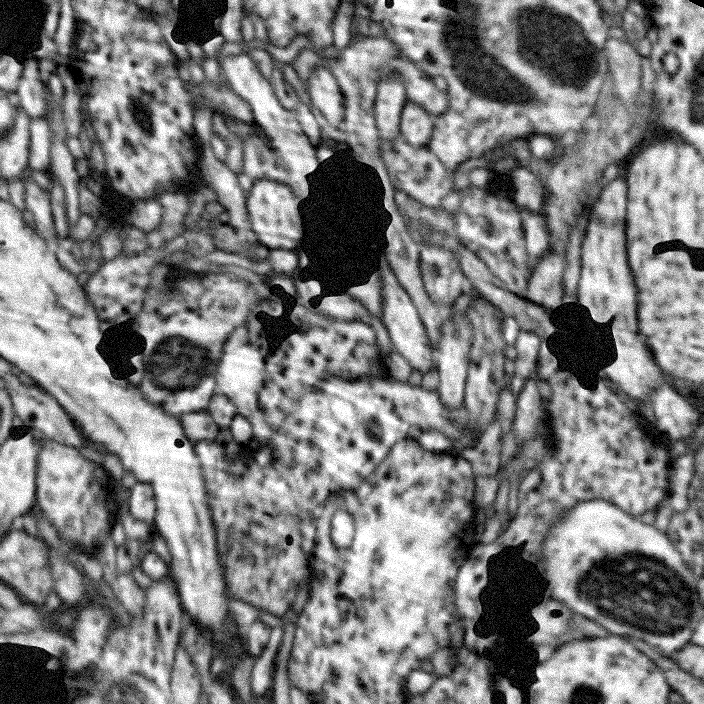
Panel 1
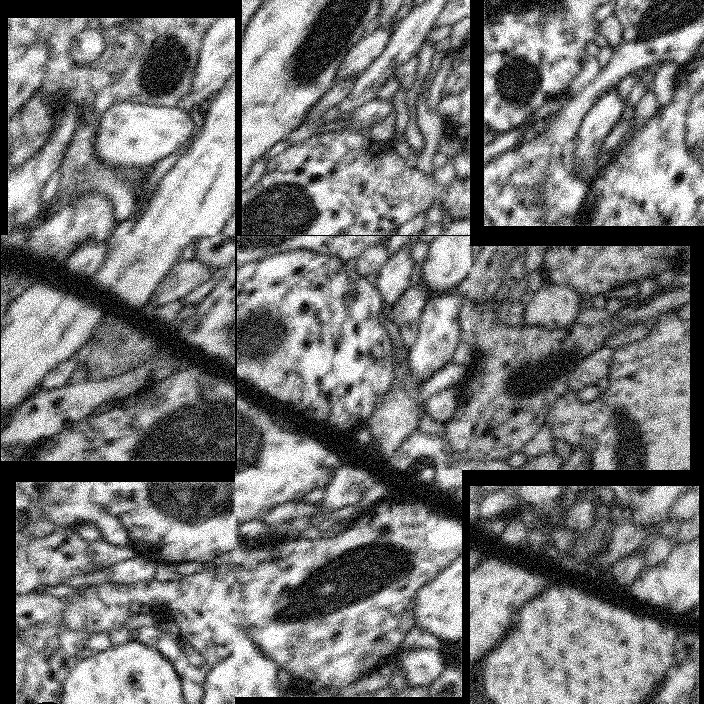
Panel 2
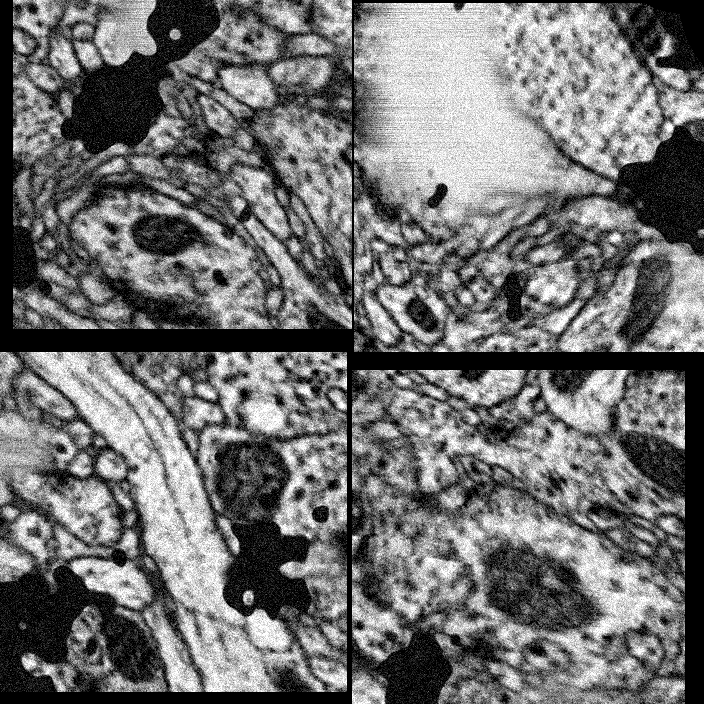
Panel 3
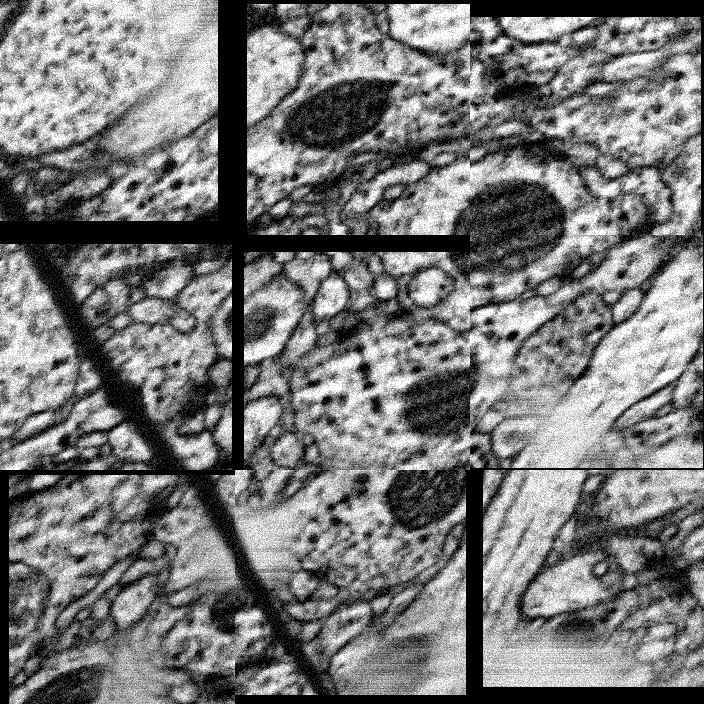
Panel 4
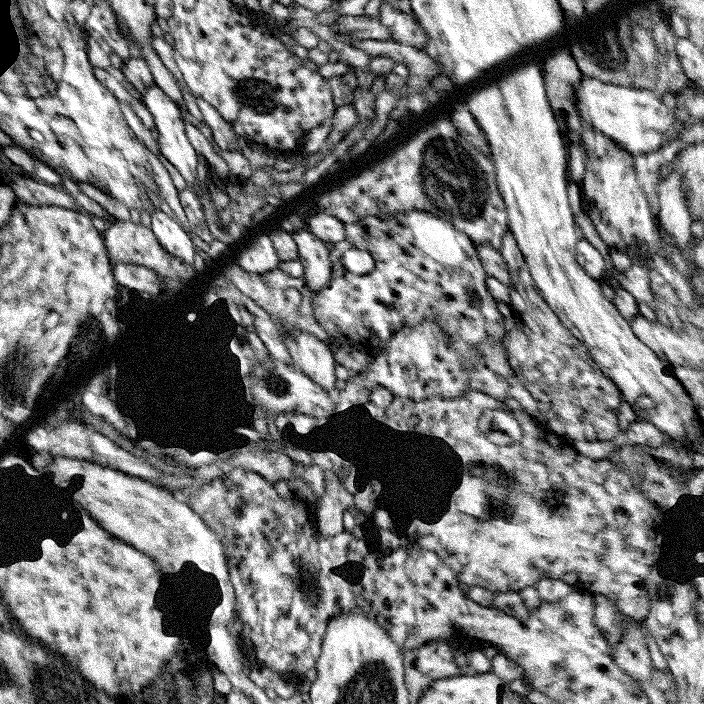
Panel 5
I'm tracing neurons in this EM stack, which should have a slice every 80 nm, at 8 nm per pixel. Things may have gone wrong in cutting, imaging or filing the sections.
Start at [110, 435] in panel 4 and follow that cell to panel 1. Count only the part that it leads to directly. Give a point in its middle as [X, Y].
[326, 94]

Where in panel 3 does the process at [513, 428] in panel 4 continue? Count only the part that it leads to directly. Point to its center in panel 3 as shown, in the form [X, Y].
[195, 412]

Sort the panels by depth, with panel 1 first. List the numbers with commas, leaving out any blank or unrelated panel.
1, 5, 3, 2, 4

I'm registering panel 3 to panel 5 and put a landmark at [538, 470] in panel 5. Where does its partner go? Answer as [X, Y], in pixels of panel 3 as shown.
[494, 618]

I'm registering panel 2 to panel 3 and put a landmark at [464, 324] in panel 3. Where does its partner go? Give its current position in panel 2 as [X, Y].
[458, 465]

